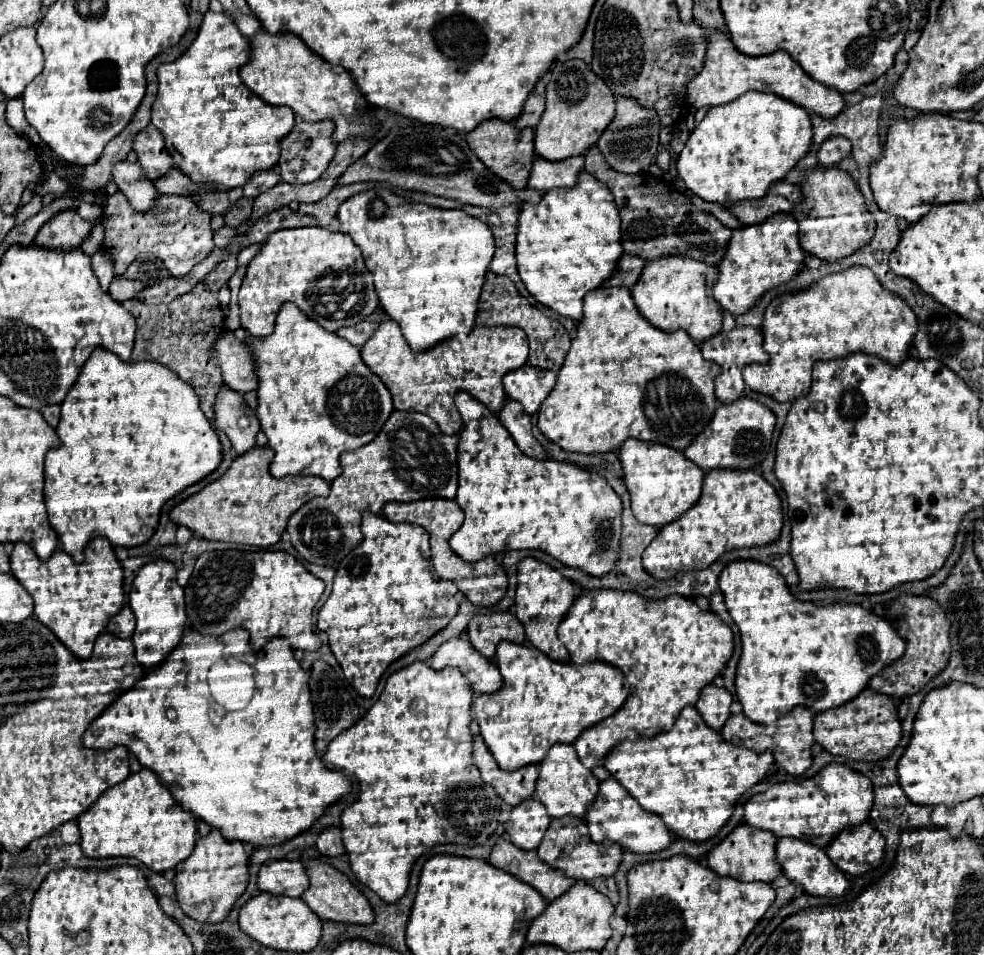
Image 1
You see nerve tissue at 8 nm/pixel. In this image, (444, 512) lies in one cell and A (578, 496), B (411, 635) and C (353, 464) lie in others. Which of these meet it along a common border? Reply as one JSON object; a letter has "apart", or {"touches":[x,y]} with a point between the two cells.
{"A":{"touches":[462,521]},"B":{"touches":[405,522]},"C":{"touches":[415,500]}}

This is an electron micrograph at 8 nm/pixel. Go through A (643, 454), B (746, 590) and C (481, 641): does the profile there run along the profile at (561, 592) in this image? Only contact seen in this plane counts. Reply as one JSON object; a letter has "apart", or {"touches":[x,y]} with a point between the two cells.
{"A":"apart","B":"apart","C":{"touches":[521,623]}}

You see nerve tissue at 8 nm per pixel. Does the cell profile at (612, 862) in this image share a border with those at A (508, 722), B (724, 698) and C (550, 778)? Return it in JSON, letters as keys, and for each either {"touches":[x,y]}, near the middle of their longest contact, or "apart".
{"A":"apart","B":"apart","C":{"touches":[570,816]}}

